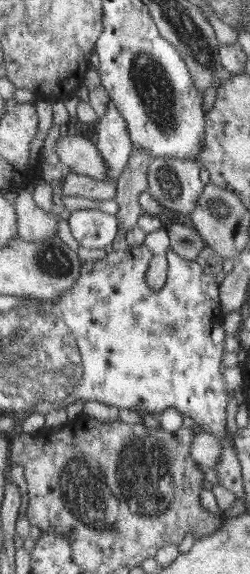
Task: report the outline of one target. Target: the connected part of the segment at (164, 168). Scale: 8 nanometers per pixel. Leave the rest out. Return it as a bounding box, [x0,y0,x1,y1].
[148,158,205,216]

